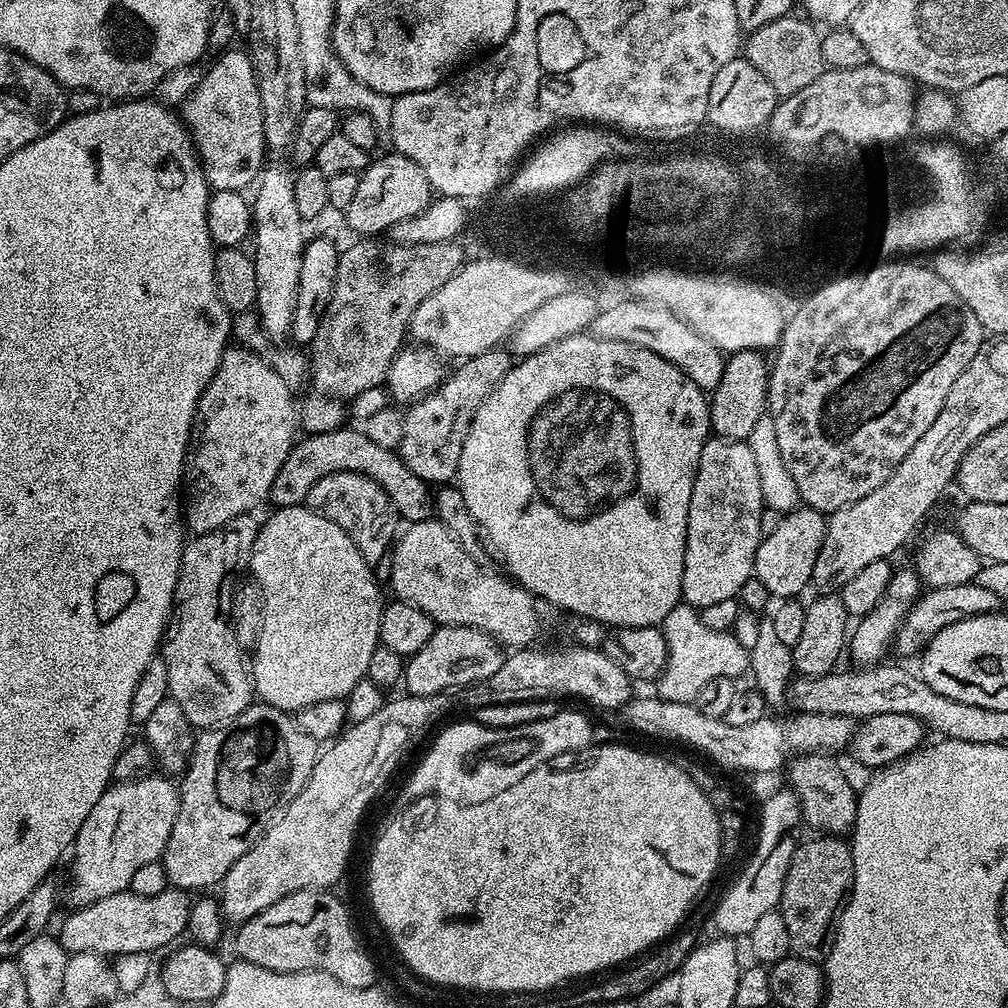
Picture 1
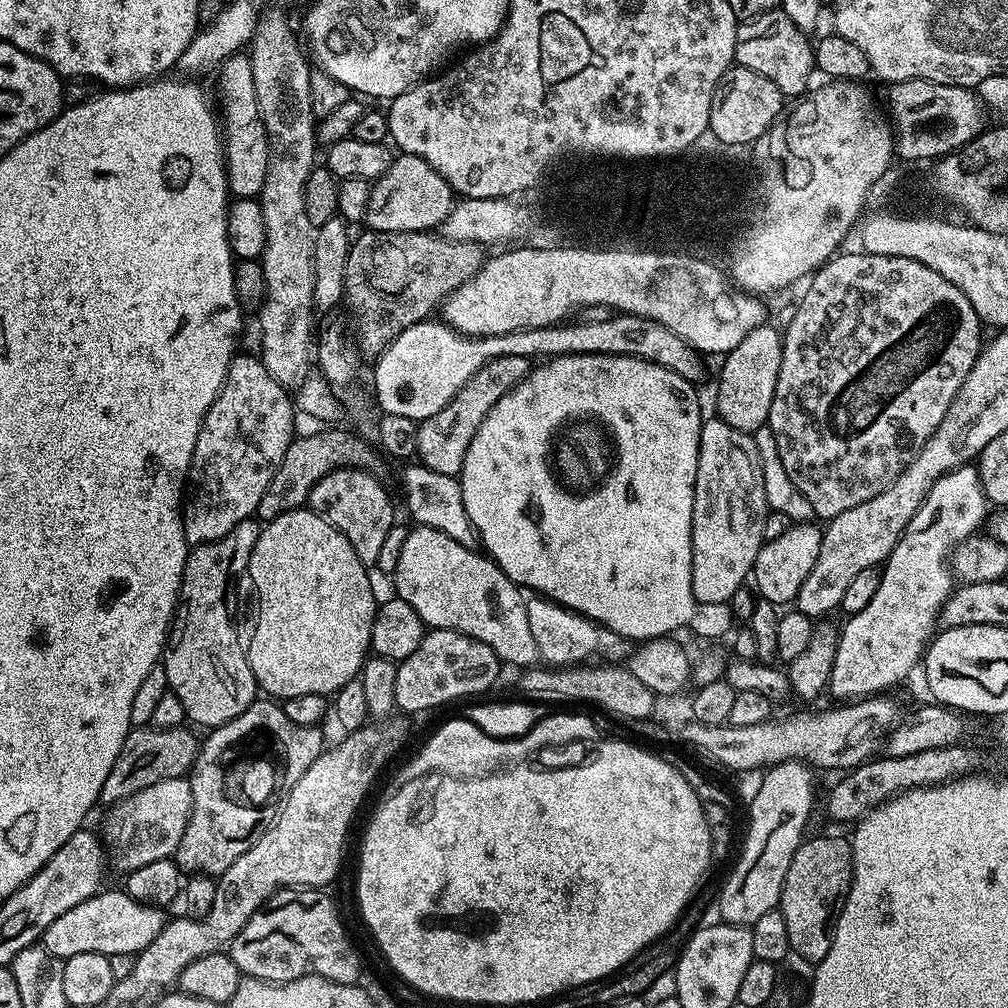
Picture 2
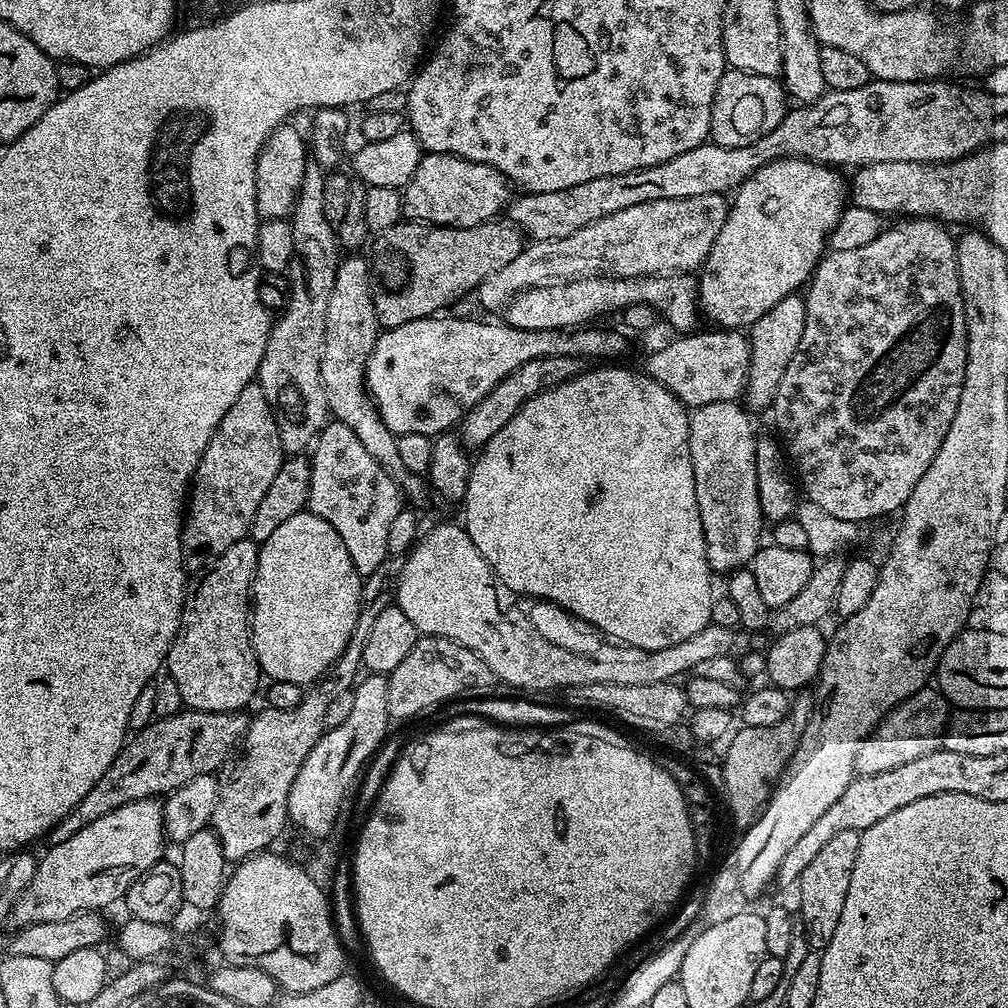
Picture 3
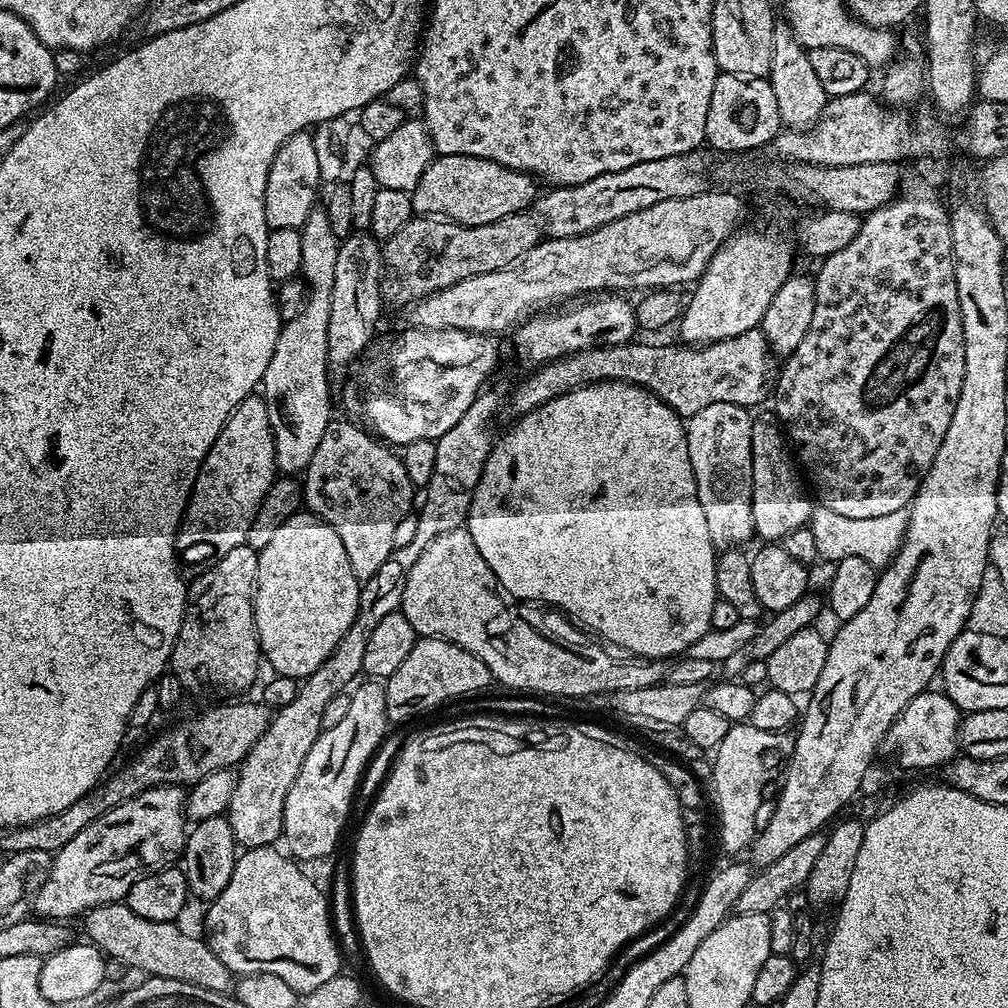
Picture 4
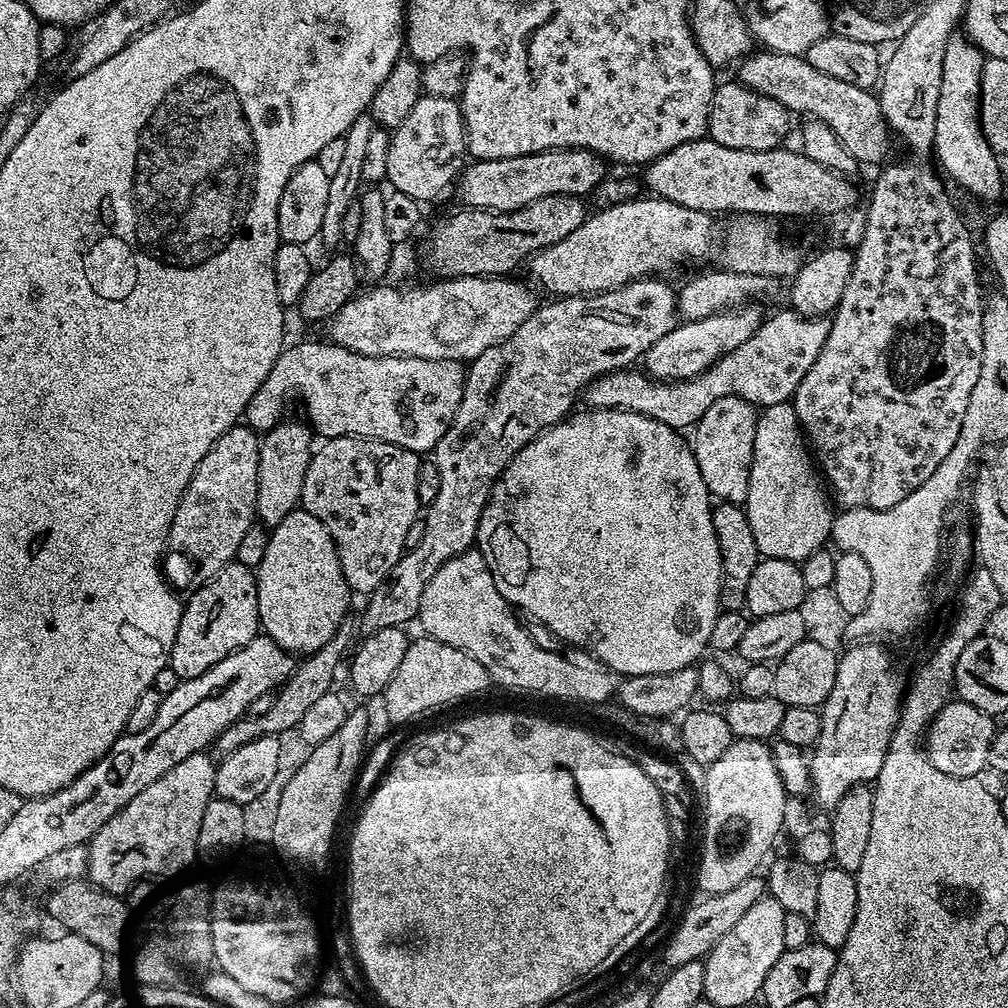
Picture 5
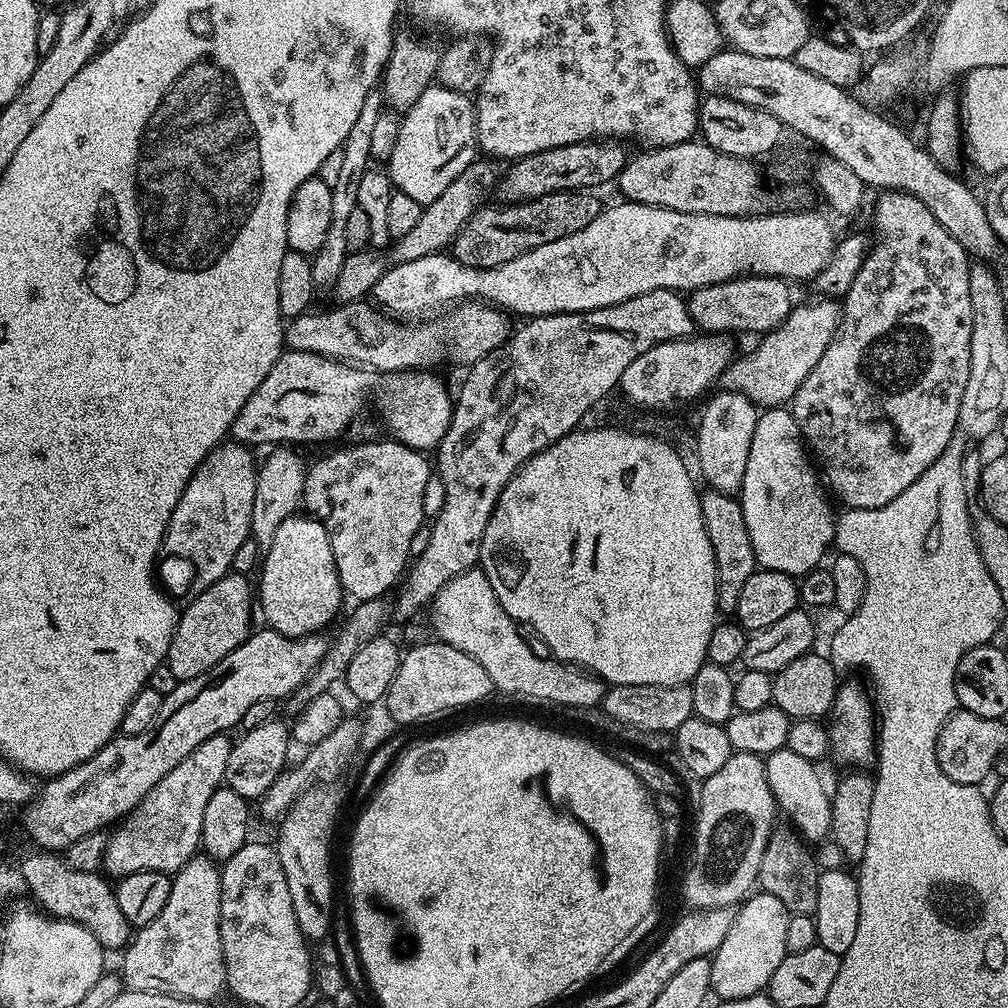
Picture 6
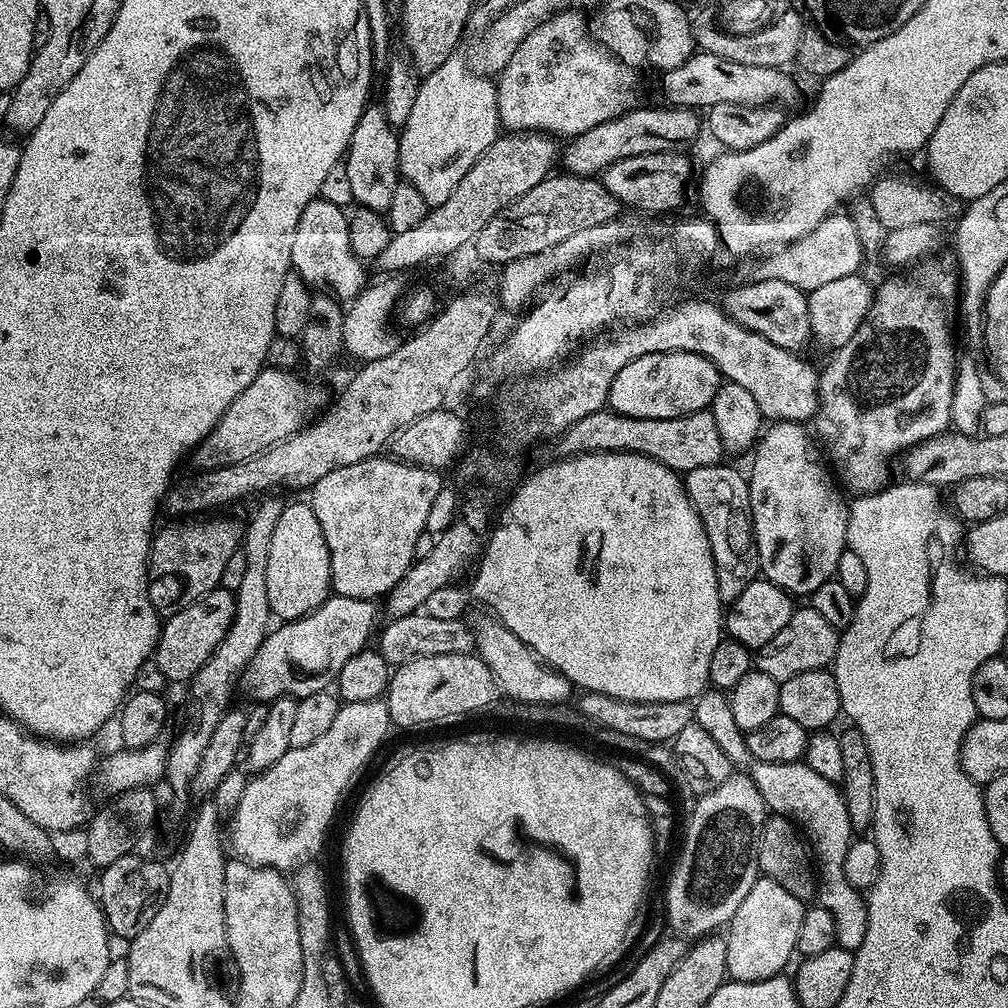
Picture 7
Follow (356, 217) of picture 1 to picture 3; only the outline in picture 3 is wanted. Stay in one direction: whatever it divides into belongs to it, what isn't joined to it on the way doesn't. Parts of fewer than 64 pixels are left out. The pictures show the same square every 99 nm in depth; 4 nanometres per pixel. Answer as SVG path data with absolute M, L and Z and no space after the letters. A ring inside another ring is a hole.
M428 152L421 155L418 166L402 188L402 212L412 222L472 228L485 223L491 212L505 207L509 196L504 184L505 177L485 164L474 164L446 152Z

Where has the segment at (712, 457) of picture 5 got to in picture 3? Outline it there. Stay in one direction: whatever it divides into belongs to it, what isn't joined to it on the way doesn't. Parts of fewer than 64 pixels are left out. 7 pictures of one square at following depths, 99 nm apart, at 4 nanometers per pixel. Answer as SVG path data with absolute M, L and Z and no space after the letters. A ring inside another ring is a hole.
M731 400L710 402L695 409L688 417L688 449L694 466L706 558L713 573L732 574L751 565L752 557L762 544L762 513L756 477L758 436L752 433L751 422L739 407L739 403Z

